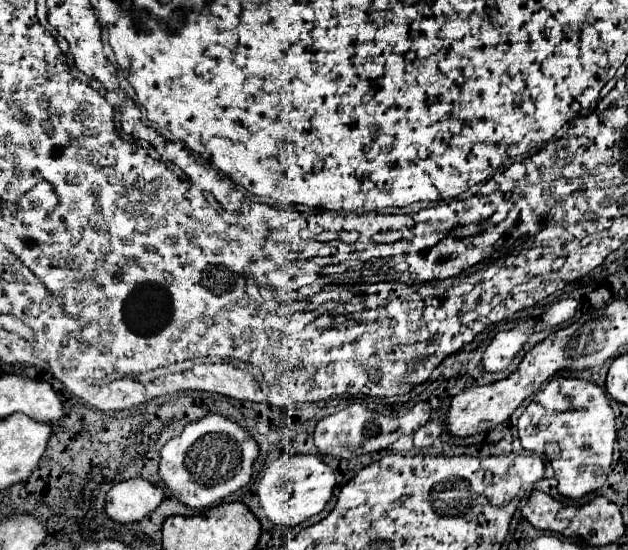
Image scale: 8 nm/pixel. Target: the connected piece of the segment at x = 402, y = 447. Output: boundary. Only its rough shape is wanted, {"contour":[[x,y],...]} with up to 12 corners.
{"contour":[[405,435],[389,449],[409,453],[413,449],[413,435]]}

